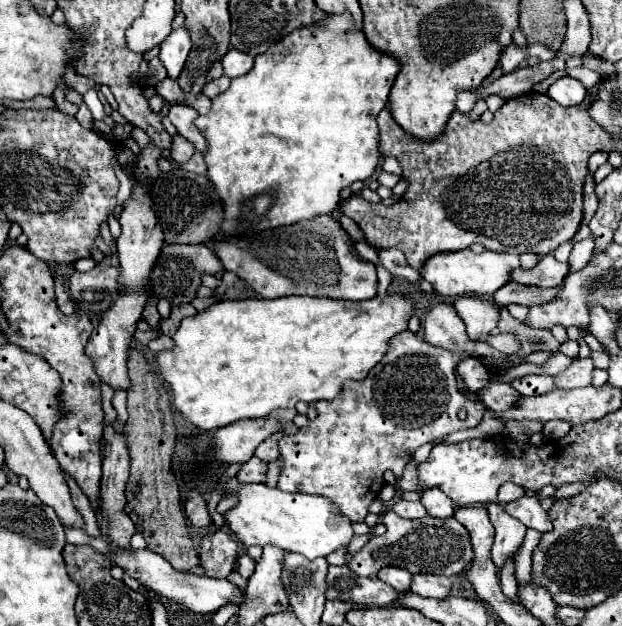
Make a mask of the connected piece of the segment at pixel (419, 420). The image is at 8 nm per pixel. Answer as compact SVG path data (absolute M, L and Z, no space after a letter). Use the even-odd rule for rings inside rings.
M409 330L397 334L391 340L385 358L367 374L365 380L345 382L343 392L333 400L317 400L317 418L309 420L309 424L305 428L299 428L297 434L283 436L279 440L279 460L283 462L283 466L277 488L285 492L305 492L333 498L333 502L351 522L363 522L369 514L371 502L379 496L385 484L385 470L393 470L395 478L401 480L405 464L411 460L419 446L433 442L439 436L475 428L479 424L485 406L481 402L467 400L457 390L455 366L463 358L467 356L437 348ZM459 410L467 412L465 420L459 420Z

